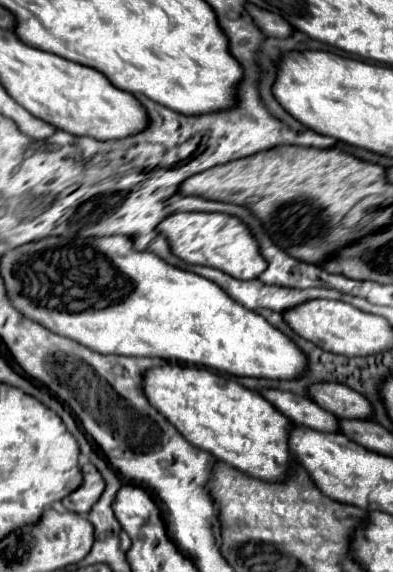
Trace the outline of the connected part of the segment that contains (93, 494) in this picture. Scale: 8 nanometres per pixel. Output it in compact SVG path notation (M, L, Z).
M84 464L82 466L82 484L80 488L76 488L72 494L68 494L62 500L62 506L70 512L78 512L78 514L88 514L92 504L100 498L102 490L104 490L104 480L100 476L100 472L96 470L94 464Z

